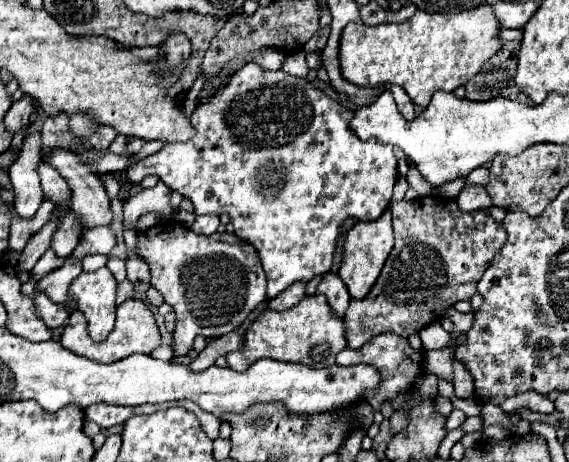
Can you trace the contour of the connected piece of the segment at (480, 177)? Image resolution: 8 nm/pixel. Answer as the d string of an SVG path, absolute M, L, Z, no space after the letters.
M484 167L476 168L466 178L466 184L480 184L485 186L485 179L489 177L489 170Z

